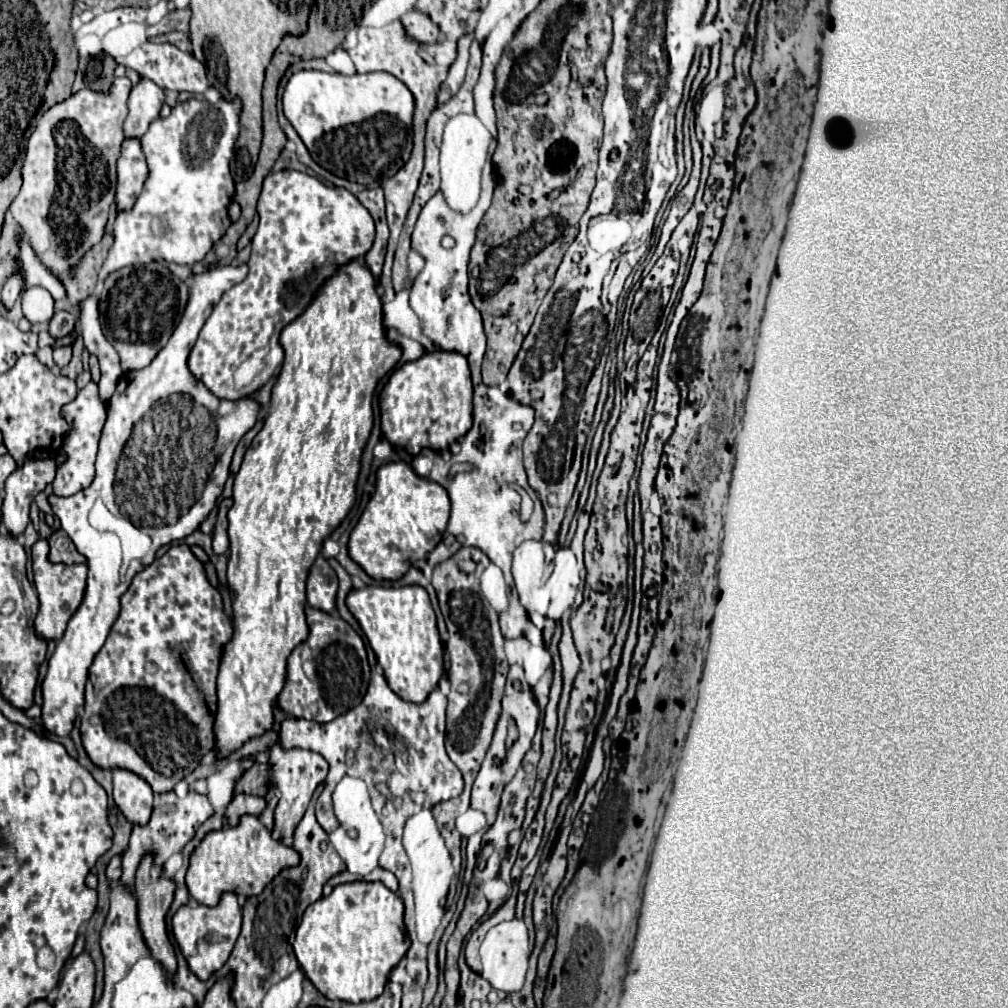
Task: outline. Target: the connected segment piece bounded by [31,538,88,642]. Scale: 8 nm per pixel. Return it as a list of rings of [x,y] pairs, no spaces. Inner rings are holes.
[[[38,539],[33,545],[31,551],[32,568],[34,572],[34,586],[38,592],[38,600],[40,600],[40,610],[38,616],[34,620],[34,628],[36,634],[44,640],[60,640],[68,620],[72,618],[72,614],[78,610],[78,606],[84,600],[84,592],[86,592],[86,576],[88,576],[88,566],[84,564],[54,564],[48,560],[49,543],[46,539]],[[60,578],[68,578],[66,582],[62,582]]]

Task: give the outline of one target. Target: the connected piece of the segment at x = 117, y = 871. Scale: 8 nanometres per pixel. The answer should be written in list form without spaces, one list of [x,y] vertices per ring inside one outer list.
[[[116,854],[116,856],[110,860],[108,868],[106,868],[106,876],[108,876],[110,882],[116,882],[116,880],[120,878],[120,874],[122,874],[122,858]]]

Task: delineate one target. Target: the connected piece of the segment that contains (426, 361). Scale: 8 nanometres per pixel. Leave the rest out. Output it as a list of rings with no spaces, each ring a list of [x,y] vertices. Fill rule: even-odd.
[[[434,350],[426,352],[414,362],[402,364],[388,380],[380,394],[380,416],[382,432],[392,446],[404,448],[408,454],[418,456],[420,450],[446,450],[452,442],[464,436],[472,426],[472,378],[468,362],[462,354]]]

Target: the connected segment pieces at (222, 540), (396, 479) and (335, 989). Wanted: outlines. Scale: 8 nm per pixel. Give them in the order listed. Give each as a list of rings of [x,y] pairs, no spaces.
[[[224,510],[220,512],[218,520],[216,520],[216,526],[214,526],[214,554],[224,554],[228,550],[228,522],[226,522],[226,516],[224,516]]]
[[[406,462],[384,464],[376,476],[376,492],[350,534],[348,554],[370,578],[400,580],[416,560],[424,560],[442,540],[450,498],[440,484],[420,478]]]
[[[382,882],[340,884],[330,896],[310,904],[296,930],[294,954],[306,978],[328,1000],[364,1002],[382,994],[390,970],[408,952],[404,902]]]

